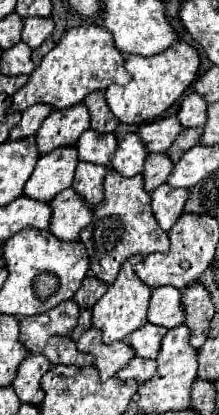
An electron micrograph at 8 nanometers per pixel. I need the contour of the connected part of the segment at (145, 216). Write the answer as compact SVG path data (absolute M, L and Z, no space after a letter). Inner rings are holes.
M116 172L106 174L104 200L94 208L90 224L80 232L80 242L84 244L90 256L90 270L104 284L112 284L116 280L118 268L128 256L168 252L168 234L162 228L158 228L150 212L150 194L142 188L140 174L134 178L120 178Z

